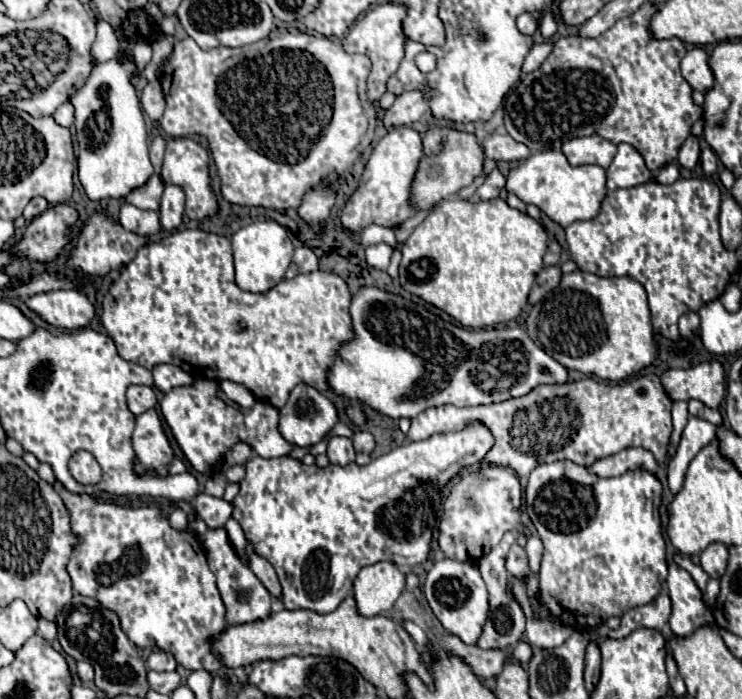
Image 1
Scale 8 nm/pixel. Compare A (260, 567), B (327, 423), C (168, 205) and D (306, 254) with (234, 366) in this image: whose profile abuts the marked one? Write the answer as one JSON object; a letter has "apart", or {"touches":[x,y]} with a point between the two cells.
{"A":"apart","B":{"touches":[299,384]},"C":{"touches":[174,230]},"D":{"touches":[309,271]}}

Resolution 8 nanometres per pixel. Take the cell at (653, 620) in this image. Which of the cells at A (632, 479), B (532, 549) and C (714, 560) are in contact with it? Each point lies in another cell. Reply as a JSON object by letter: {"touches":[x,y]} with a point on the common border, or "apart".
{"A":{"touches":[642,605]},"B":"apart","C":"apart"}

